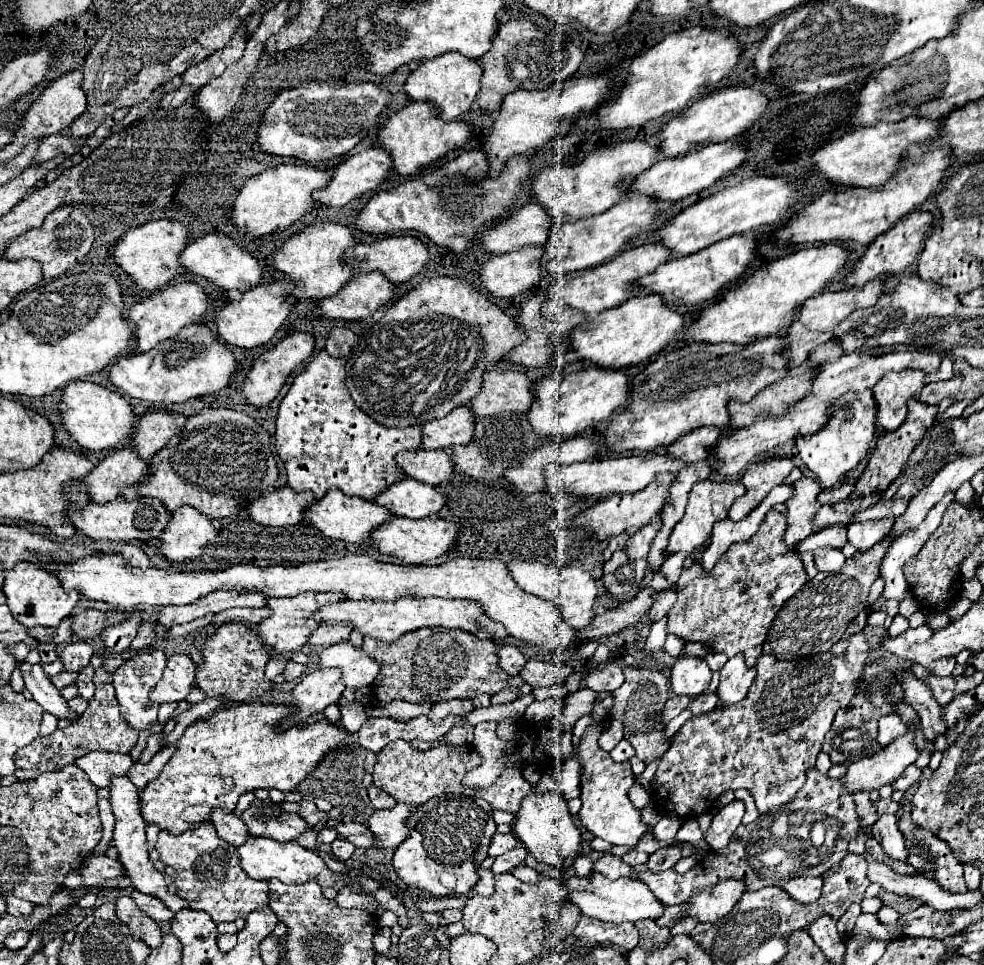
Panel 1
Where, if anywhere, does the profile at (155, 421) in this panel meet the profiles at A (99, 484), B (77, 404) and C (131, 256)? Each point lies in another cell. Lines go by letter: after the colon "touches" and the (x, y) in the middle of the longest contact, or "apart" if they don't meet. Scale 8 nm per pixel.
A: touches (138, 456)
B: touches (133, 428)
C: apart

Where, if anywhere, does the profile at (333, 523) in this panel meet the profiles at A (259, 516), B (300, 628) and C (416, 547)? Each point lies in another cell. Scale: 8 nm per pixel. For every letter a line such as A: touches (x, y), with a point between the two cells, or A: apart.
A: touches (306, 507)
B: apart
C: touches (378, 526)

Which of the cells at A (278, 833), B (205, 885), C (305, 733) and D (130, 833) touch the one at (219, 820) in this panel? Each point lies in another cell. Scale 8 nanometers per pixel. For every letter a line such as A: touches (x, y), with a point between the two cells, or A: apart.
A: touches (246, 826)
B: touches (219, 836)
C: touches (219, 809)
D: apart

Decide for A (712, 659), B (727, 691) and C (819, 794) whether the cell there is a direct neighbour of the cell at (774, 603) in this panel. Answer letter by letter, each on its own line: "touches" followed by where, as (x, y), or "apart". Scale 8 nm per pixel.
A: touches (719, 652)
B: touches (744, 659)
C: apart

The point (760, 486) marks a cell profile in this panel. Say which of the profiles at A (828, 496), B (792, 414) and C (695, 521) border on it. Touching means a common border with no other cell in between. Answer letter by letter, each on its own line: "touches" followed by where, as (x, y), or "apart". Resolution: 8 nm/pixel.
A: apart
B: touches (755, 461)
C: touches (738, 497)

